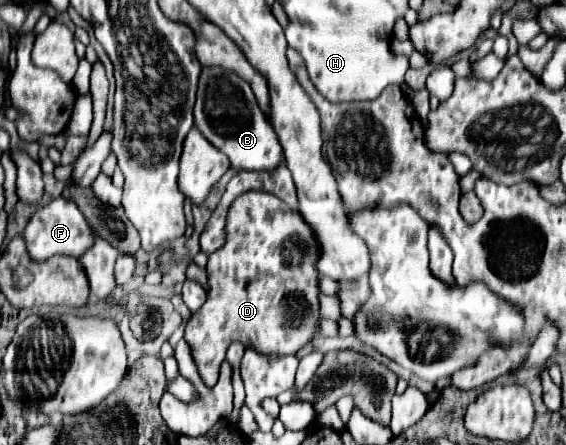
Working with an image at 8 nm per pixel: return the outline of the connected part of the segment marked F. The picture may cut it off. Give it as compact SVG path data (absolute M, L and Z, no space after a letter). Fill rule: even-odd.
M45 176L44 184L49 193L44 193L41 207L38 207L32 213L26 229L22 231L24 243L26 243L26 251L28 251L32 261L44 261L44 259L50 259L52 255L80 257L92 245L90 225L86 223L84 215L76 207L76 203L72 203L72 201L68 201L62 196L66 181L57 180L54 176Z

